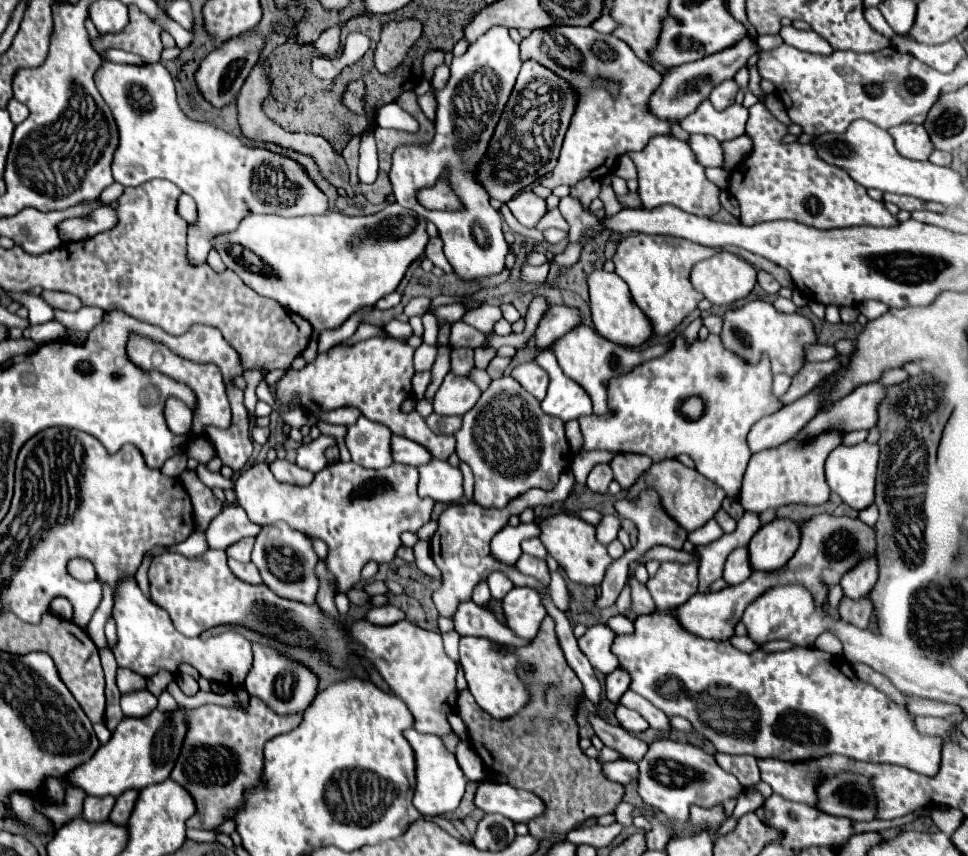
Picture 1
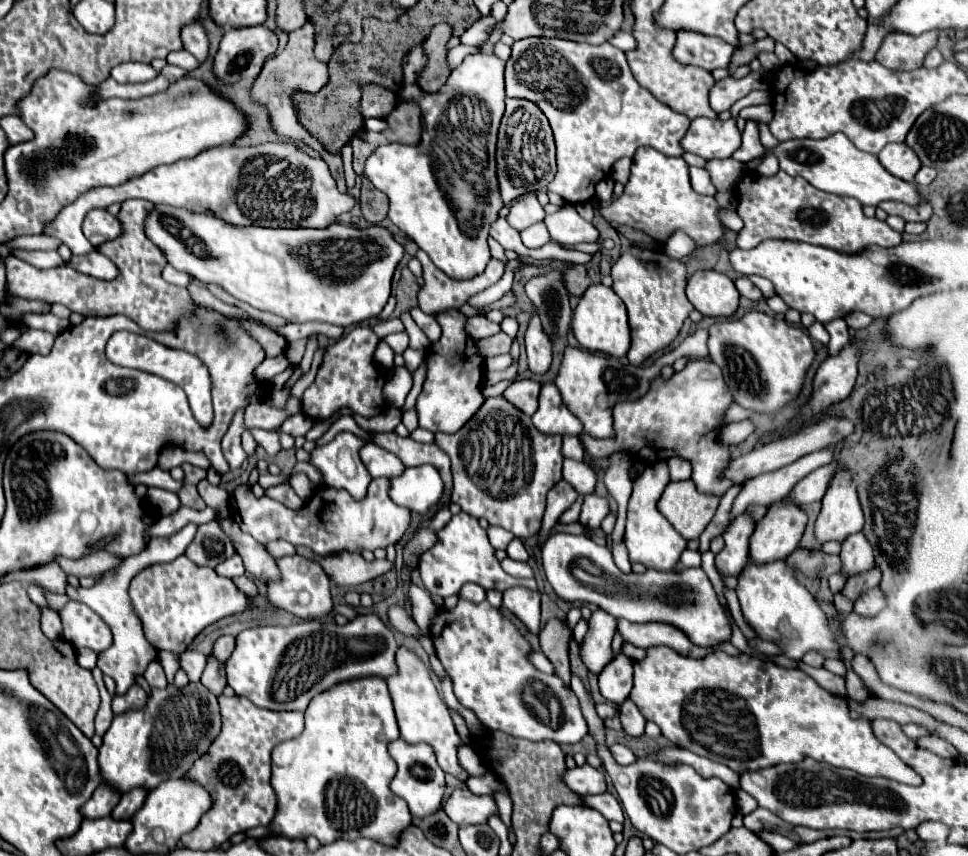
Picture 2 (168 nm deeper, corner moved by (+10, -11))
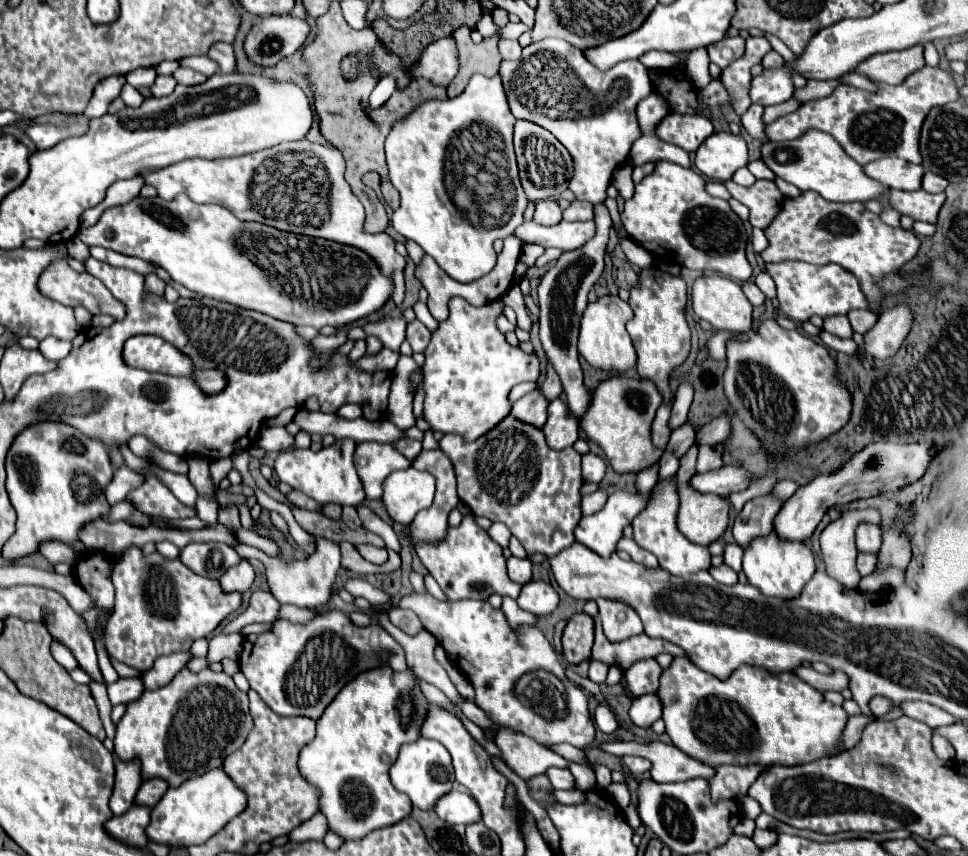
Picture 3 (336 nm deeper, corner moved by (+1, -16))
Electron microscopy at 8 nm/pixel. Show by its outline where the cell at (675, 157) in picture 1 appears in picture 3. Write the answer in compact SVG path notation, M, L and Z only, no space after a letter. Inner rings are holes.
M664 160L658 162L656 170L650 176L646 176L640 184L636 184L634 198L630 198L624 204L622 224L628 236L636 244L658 256L656 258L658 262L674 262L690 270L714 270L742 282L752 276L752 266L746 258L746 244L748 244L746 224L732 212L726 200L710 196L706 192L706 180L690 168L682 168L680 164L664 162Z

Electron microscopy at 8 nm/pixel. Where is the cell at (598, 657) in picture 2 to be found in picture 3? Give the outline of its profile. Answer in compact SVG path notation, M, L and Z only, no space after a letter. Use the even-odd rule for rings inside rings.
M596 600L596 604L608 640L626 640L644 632L640 616L636 616L636 610L628 608L628 604L620 604L620 600Z

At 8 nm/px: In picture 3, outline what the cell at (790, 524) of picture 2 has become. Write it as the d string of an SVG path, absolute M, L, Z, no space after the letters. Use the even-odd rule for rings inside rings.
M872 442L864 450L856 452L842 468L832 474L820 474L806 486L800 486L792 498L784 502L784 508L774 520L774 530L782 540L808 540L822 516L838 504L848 504L860 498L872 498L880 492L900 490L908 484L914 484L920 476L926 474L928 464L934 460L930 454L930 442L918 444L890 444L890 442Z

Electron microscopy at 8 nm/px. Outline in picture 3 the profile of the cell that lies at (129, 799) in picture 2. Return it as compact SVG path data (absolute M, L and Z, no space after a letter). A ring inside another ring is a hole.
M144 780L140 790L138 790L138 796L136 796L136 804L142 804L142 806L150 806L154 808L154 804L164 796L164 792L168 790L168 784L164 784L164 780Z

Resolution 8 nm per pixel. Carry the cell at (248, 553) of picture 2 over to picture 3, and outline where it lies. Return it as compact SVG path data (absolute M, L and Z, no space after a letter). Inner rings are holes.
M124 500L115 504L108 515L103 518L92 520L88 524L84 524L84 528L80 530L80 542L84 544L86 550L98 550L98 552L110 552L110 554L118 554L128 546L144 546L146 542L162 542L162 540L172 540L178 548L184 548L184 544L188 542L224 542L224 544L238 544L238 540L234 538L234 534L226 528L226 526L212 526L212 528L204 528L204 530L160 530L160 528L134 528L128 524L128 518L136 511L132 503Z

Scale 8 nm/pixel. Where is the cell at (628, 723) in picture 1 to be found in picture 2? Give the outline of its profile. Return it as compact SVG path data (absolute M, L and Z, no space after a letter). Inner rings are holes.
M629 699L621 705L621 725L623 725L623 731L631 737L641 737L643 735L645 717L639 713L639 709Z

